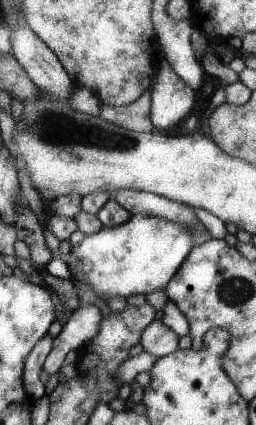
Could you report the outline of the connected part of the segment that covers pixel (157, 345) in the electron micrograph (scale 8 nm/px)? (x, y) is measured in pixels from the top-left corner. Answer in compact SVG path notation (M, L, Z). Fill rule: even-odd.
M153 319L141 332L140 343L144 351L152 353L156 358L169 355L177 350L179 336L170 328L166 328L160 320Z

